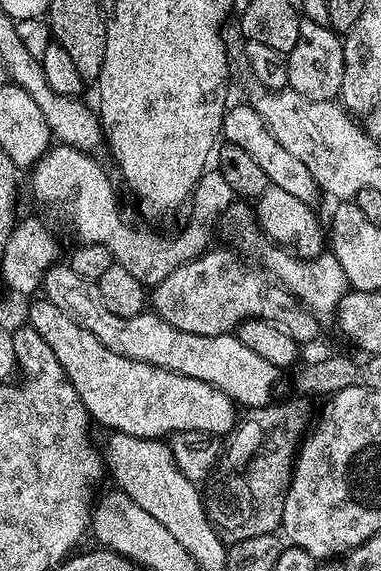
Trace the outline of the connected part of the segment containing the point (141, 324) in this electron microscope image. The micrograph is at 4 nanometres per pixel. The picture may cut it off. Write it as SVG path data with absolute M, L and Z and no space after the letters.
M56 263L47 270L43 277L41 293L46 300L53 303L53 307L61 307L61 311L65 311L65 315L69 315L69 319L73 319L73 323L85 327L85 331L89 331L89 335L97 338L106 349L125 359L156 365L162 369L173 371L177 375L185 375L189 379L201 379L201 383L209 383L213 387L225 391L225 395L229 395L236 406L243 407L245 405L244 407L248 410L261 408L273 401L271 392L274 391L275 384L281 377L280 369L273 367L273 363L268 363L266 359L261 359L261 355L257 355L250 347L245 347L245 343L241 343L238 335L231 333L193 335L189 331L181 331L177 327L165 323L165 319L161 319L153 311L144 311L132 317L113 315L113 311L109 311L101 300L98 284L81 279L81 275L76 275L71 270L70 264L67 263Z

